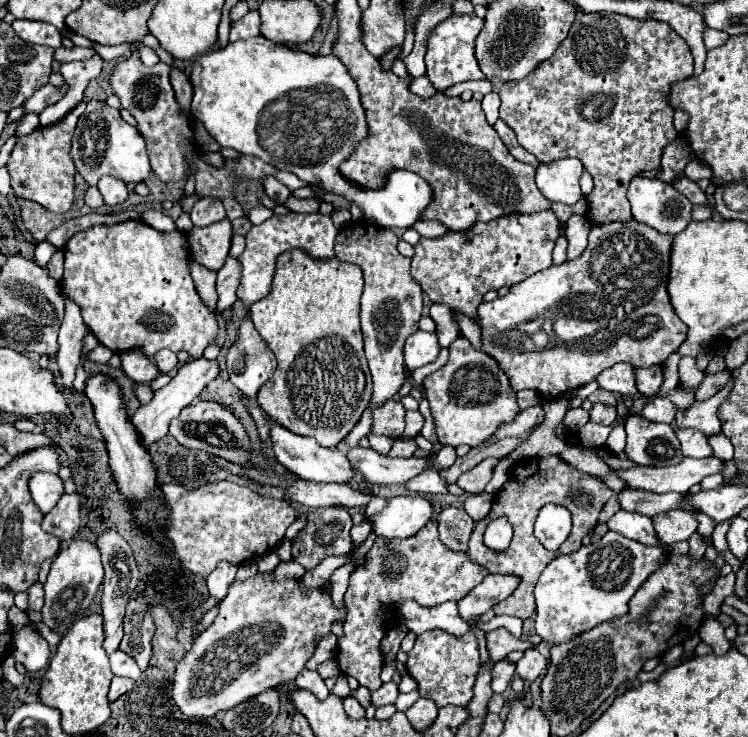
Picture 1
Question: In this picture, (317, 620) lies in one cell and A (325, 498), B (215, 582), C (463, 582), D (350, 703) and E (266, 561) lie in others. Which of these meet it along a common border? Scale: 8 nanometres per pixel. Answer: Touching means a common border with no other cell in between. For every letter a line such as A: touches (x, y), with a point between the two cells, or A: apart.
A: apart
B: touches (227, 589)
C: touches (346, 613)
D: apart
E: touches (265, 572)

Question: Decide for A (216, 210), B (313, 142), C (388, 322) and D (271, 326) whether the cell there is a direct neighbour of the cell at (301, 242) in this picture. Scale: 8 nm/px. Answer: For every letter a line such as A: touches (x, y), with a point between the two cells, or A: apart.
A: apart
B: apart
C: touches (334, 243)
D: touches (275, 269)

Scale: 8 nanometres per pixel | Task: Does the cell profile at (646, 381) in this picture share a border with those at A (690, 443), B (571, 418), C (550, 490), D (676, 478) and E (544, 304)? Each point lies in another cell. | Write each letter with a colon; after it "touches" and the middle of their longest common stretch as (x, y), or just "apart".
A: apart
B: apart
C: apart
D: apart
E: touches (648, 366)

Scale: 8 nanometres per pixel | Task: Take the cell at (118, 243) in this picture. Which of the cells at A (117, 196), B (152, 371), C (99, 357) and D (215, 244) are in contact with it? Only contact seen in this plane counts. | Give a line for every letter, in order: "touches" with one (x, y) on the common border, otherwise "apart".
A: apart
B: touches (137, 349)
C: touches (106, 346)
D: touches (188, 245)

